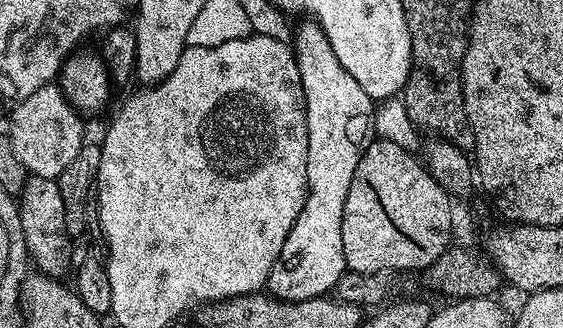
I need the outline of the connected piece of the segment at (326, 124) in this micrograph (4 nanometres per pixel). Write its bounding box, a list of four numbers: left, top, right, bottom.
[267,21,376,302]

